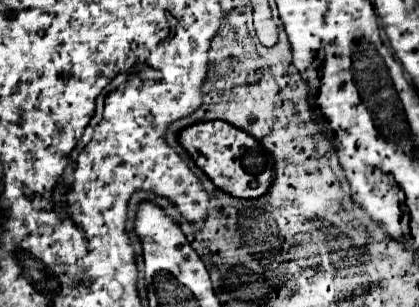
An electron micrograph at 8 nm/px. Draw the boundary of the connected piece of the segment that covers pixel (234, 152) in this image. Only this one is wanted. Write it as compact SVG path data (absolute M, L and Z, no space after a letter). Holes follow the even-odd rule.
M208 120L208 122L196 122L192 126L186 126L178 134L178 142L182 148L192 156L196 166L212 180L212 184L230 196L238 198L258 198L268 192L272 184L272 158L270 154L244 130L234 128L228 122L222 120ZM254 148L254 174L246 168L244 160Z

